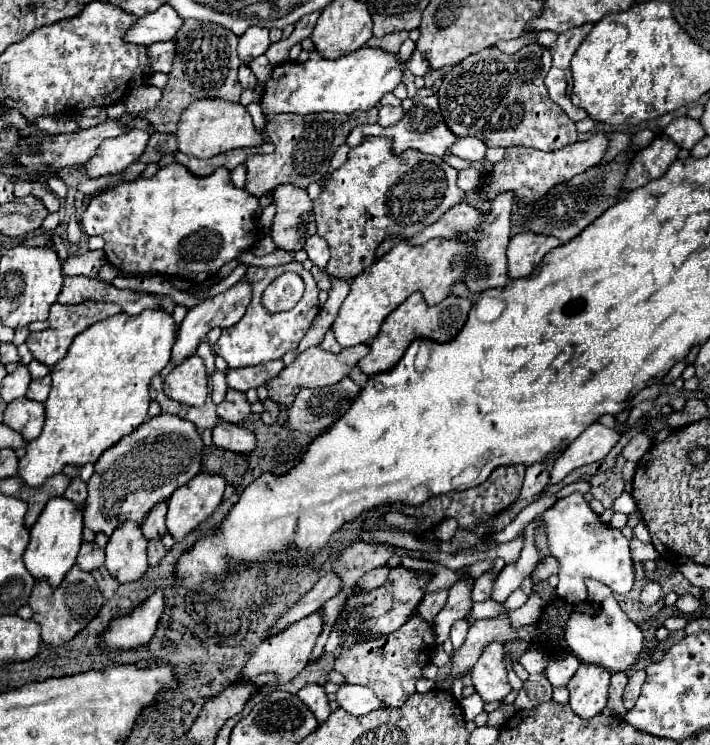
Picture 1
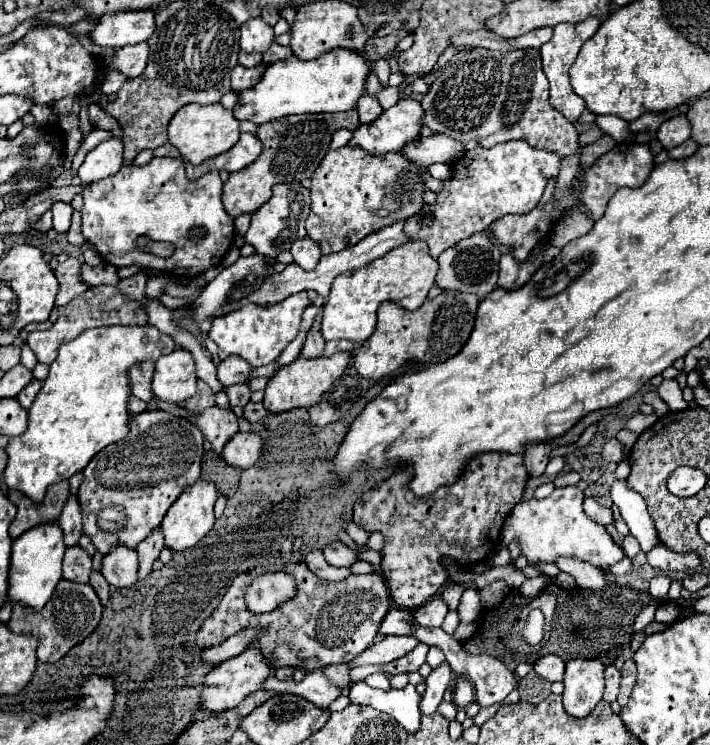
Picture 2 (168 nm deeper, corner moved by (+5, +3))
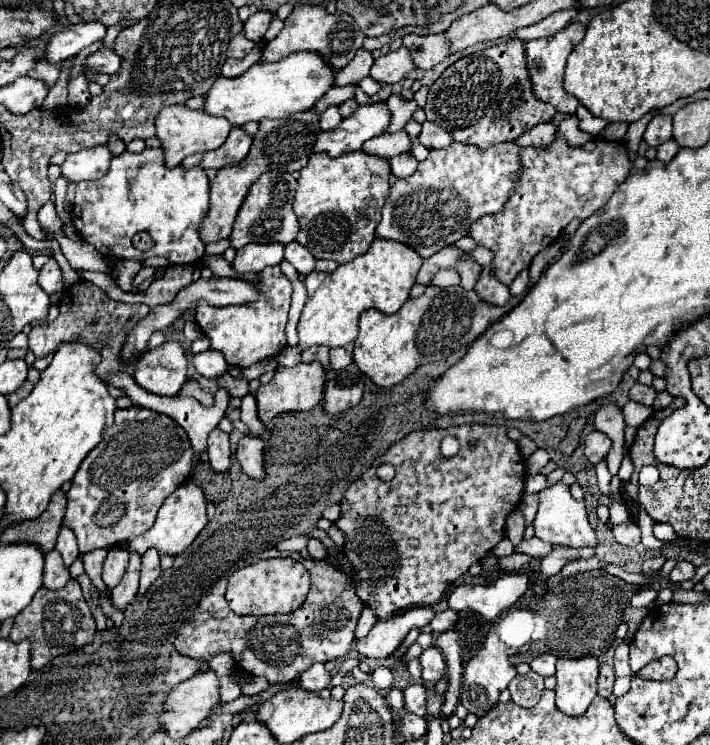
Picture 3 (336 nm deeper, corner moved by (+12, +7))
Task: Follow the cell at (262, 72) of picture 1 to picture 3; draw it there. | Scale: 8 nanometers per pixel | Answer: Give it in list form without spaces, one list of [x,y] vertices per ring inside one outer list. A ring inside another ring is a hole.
[[[238,33],[238,35],[228,43],[228,57],[244,59],[244,57],[250,53],[250,49],[252,49],[252,47],[254,47],[254,43],[252,43],[252,41],[248,41],[244,33]]]

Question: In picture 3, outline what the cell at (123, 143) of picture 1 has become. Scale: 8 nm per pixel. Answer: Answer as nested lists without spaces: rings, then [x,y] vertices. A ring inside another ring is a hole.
[[[90,147],[76,153],[68,153],[60,165],[62,177],[68,183],[78,183],[84,179],[98,179],[108,171],[112,153],[108,147]]]

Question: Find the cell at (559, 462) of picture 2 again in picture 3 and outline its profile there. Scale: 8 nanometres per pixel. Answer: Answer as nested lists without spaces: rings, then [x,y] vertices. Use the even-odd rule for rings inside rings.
[[[536,449],[536,451],[528,457],[528,461],[526,461],[526,465],[528,465],[528,473],[538,473],[546,463],[548,463],[548,455],[546,455],[546,451],[544,451],[544,449]]]

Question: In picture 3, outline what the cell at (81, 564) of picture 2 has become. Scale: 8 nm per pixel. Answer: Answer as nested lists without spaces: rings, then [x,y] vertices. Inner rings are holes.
[[[56,549],[44,557],[44,587],[46,589],[60,589],[70,581],[70,571],[64,567],[60,553]]]

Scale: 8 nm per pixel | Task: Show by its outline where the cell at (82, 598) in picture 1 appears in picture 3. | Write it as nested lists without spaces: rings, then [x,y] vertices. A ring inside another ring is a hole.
[[[70,579],[66,587],[56,591],[42,587],[32,599],[32,603],[14,619],[10,639],[14,643],[28,639],[32,643],[32,669],[42,669],[54,657],[92,643],[94,633],[96,633],[96,625],[94,625],[90,607],[82,597],[82,589],[78,581]]]

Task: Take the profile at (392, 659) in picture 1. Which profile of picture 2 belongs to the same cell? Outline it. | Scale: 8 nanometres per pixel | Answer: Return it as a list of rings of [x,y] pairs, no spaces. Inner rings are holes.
[[[379,669],[379,671],[375,671],[373,675],[369,675],[367,679],[365,679],[365,683],[369,685],[369,687],[377,687],[377,689],[391,689],[391,673],[389,671],[383,671],[383,669]]]

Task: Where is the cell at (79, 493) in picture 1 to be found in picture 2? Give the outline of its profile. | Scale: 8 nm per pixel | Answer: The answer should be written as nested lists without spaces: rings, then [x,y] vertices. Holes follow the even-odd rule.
[[[77,495],[67,497],[67,505],[63,505],[63,513],[59,515],[59,525],[65,533],[65,545],[77,545],[81,535],[81,505],[77,501]]]

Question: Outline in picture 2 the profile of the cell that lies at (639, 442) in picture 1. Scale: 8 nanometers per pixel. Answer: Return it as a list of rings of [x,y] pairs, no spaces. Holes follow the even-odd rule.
[[[609,439],[609,441],[603,445],[603,457],[605,457],[605,461],[615,461],[615,463],[625,461],[623,443],[619,443],[617,439]]]

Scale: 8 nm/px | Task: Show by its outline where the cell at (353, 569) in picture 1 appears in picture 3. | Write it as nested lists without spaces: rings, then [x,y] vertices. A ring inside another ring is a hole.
[[[308,539],[308,555],[312,559],[324,559],[326,557],[326,547],[318,539]]]

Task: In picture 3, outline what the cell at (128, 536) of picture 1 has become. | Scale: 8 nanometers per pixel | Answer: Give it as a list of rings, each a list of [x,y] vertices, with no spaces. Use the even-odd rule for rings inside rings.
[[[110,549],[108,551],[108,557],[104,559],[104,571],[102,571],[102,579],[104,583],[112,589],[120,583],[124,571],[128,567],[128,551],[126,549]]]

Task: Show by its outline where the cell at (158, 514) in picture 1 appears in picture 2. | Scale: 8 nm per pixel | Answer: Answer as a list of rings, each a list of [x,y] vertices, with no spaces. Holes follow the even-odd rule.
[[[153,529],[137,545],[137,553],[139,553],[139,579],[145,579],[151,573],[151,565],[159,557],[161,547],[163,547],[163,533],[161,533],[161,529]]]

